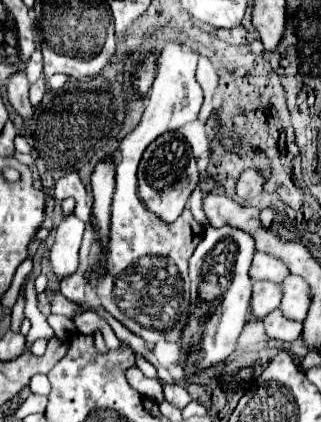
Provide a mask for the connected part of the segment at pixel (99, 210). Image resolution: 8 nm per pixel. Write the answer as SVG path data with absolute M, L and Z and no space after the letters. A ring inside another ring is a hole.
M108 158L100 162L92 174L92 192L94 192L94 206L92 214L98 224L100 240L108 238L108 224L110 224L110 204L114 194L114 160Z

